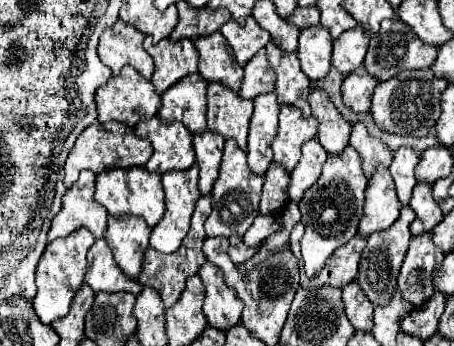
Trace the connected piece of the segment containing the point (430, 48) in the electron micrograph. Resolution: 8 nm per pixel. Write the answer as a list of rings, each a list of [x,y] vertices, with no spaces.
[[[388,19],[380,25],[380,31],[370,37],[370,47],[368,47],[364,65],[378,81],[388,81],[404,69],[426,69],[426,67],[430,67],[436,59],[436,53],[438,53],[438,47],[420,41],[404,21]]]

